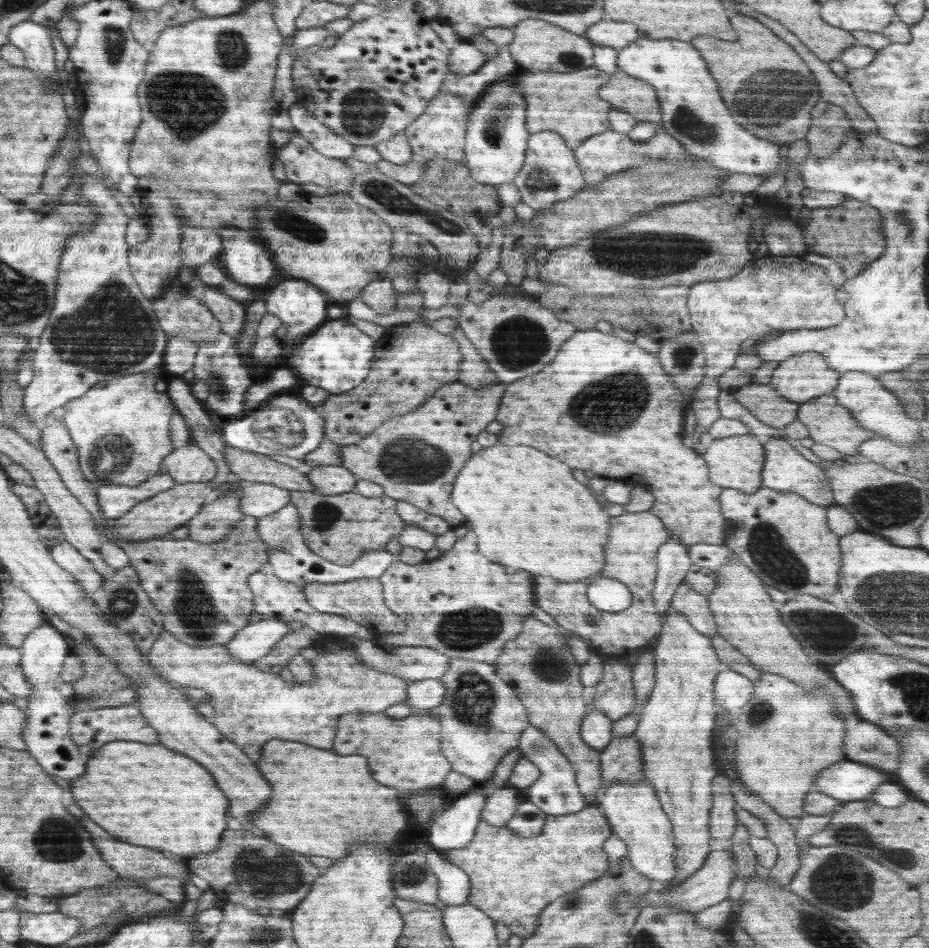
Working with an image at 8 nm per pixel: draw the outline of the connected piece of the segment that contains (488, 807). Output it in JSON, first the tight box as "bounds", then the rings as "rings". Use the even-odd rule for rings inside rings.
{"bounds":[479,786,520,827],"rings":[[[504,786],[486,798],[479,821],[500,827],[507,826],[517,813],[520,805],[520,792],[512,786]]]}

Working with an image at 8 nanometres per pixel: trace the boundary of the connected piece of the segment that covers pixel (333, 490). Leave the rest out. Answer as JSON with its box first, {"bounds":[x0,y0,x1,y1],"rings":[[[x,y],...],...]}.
{"bounds":[305,465,358,496],"rings":[[[340,465],[315,466],[305,470],[315,493],[330,496],[353,490],[358,477]]]}

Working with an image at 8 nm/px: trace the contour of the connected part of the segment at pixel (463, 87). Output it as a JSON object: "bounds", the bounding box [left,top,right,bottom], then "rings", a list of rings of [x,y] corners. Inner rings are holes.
{"bounds":[402,48,518,162],"rings":[[[502,48],[500,52],[497,52],[497,55],[492,60],[488,60],[476,72],[471,72],[469,75],[459,75],[450,70],[447,72],[438,94],[430,100],[425,111],[417,116],[402,132],[407,138],[413,154],[419,154],[427,161],[437,156],[462,162],[466,159],[464,145],[467,117],[472,105],[474,105],[474,100],[477,100],[492,82],[501,80],[501,78],[510,74],[512,70],[518,68],[508,50]]]}

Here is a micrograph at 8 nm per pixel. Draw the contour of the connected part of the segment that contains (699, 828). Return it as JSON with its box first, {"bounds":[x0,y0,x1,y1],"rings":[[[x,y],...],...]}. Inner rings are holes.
{"bounds":[633,606,723,887],"rings":[[[671,606],[661,622],[661,631],[654,649],[655,685],[648,702],[644,705],[637,729],[633,736],[642,746],[643,779],[650,782],[657,793],[662,811],[672,825],[676,845],[675,863],[680,870],[674,881],[663,886],[674,887],[683,884],[706,860],[710,852],[710,810],[713,804],[712,780],[718,775],[714,766],[715,756],[711,740],[716,727],[717,710],[714,704],[713,684],[716,675],[723,669],[722,662],[710,644],[710,636],[702,636],[681,612]]]}

